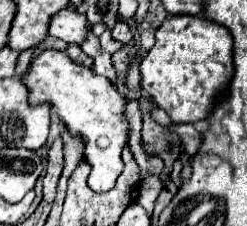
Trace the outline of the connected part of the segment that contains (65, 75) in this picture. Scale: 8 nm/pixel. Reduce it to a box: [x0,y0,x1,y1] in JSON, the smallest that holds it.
[22,49,128,189]

